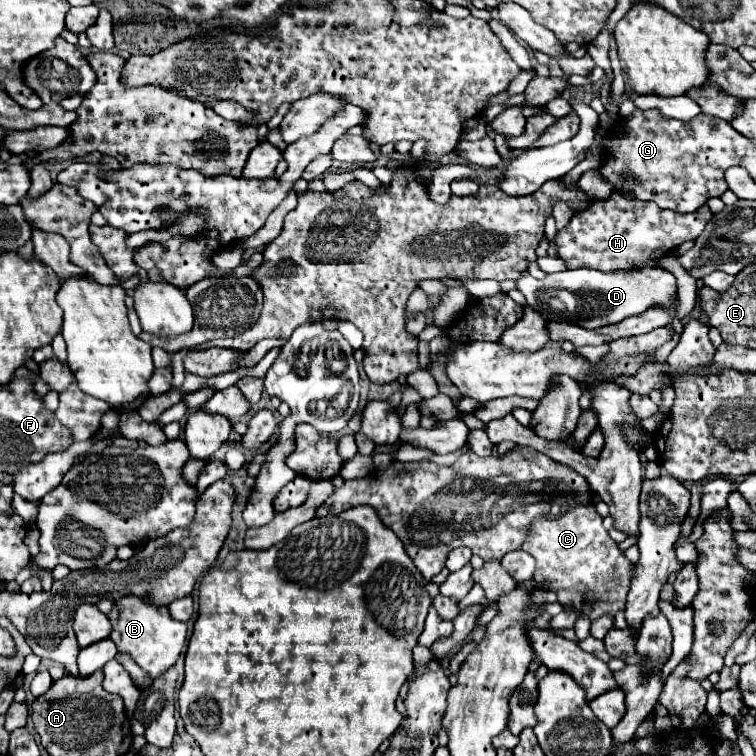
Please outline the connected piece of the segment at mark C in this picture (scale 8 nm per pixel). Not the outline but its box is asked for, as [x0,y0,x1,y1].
[521,502,637,620]

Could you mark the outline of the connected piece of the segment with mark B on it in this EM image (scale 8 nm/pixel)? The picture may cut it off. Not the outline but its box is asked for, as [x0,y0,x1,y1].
[109,598,187,678]

